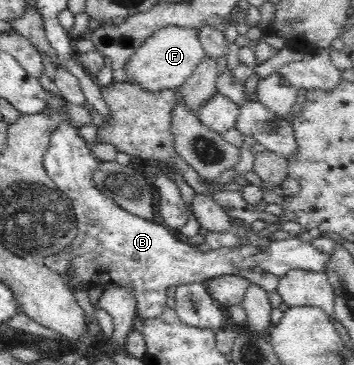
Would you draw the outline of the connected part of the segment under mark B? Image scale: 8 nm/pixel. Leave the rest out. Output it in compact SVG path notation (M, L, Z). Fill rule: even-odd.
M63 120L51 134L43 162L55 186L71 200L78 232L70 245L57 254L43 257L40 262L60 274L65 286L73 293L77 292L75 288L89 291L99 284L103 292L113 286L132 288L140 319L160 315L168 299L166 290L169 286L206 283L211 278L234 275L239 270L255 266L279 277L297 268L311 272L327 270L329 255L299 237L271 241L265 251L251 244L241 244L238 249L222 247L202 252L191 243L176 239L167 227L155 220L149 222L129 214L93 184L93 174L101 160L91 152L89 142L79 135L79 128L75 128L70 120ZM69 272L74 274L72 283L67 275Z

